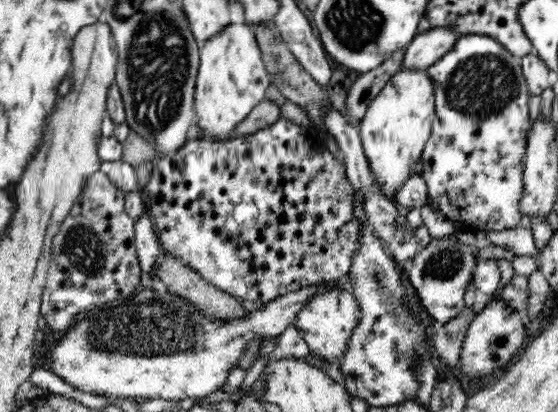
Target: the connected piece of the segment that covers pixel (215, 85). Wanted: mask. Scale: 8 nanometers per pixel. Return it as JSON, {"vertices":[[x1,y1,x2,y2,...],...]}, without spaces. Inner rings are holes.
{"vertices":[[232,24,212,41,200,46,200,67,195,86,195,124,202,130,204,140,218,145,231,140,234,128,254,110,255,106,266,99,266,88,272,83,267,66,262,58,257,38,246,25]]}

